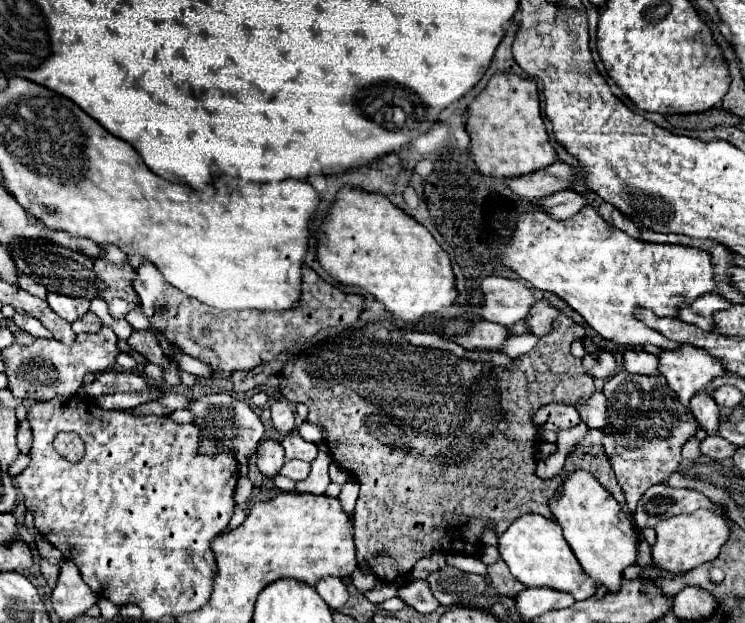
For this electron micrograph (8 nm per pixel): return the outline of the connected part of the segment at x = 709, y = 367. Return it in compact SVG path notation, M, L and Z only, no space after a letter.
M682 344L676 350L662 350L658 360L660 372L668 380L668 386L678 394L680 402L690 413L690 398L696 392L706 390L714 378L728 372L720 360L714 360L714 356L690 344Z

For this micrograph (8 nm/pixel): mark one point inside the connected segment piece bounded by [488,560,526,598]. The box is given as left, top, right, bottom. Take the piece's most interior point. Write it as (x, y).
(499, 576)

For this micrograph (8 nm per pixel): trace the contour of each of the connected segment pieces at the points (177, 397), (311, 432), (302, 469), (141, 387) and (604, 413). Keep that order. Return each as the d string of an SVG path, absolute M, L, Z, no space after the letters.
M166 392L166 396L162 396L162 400L156 400L156 402L166 406L168 410L178 410L178 408L184 408L188 404L188 396L182 396L176 392Z
M304 422L304 424L298 428L298 434L300 434L304 440L310 440L310 442L314 442L314 444L326 442L326 434L324 434L324 428L322 428L322 426L314 426L314 424Z
M290 460L290 462L286 462L286 464L282 466L282 470L280 470L282 476L286 476L286 478L290 478L290 480L294 480L294 482L306 480L308 472L310 472L310 464L308 464L308 462L302 462L302 460Z
M108 370L98 376L90 386L86 386L88 396L102 396L102 394L116 394L116 392L146 392L152 388L142 376L134 372L118 372Z
M596 392L592 400L588 400L584 406L578 406L580 418L590 428L602 428L608 422L608 404L606 396L602 392Z

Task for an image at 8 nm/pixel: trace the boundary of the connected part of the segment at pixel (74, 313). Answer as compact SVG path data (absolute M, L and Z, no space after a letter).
M48 294L48 304L50 308L62 316L68 322L74 322L78 318L82 318L88 312L88 300L82 298L70 298L70 296L62 296L62 294Z

